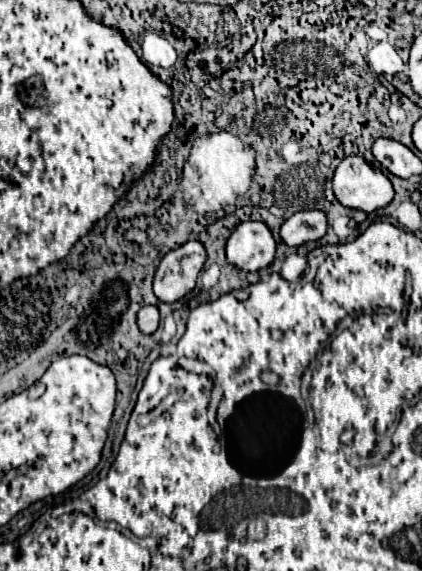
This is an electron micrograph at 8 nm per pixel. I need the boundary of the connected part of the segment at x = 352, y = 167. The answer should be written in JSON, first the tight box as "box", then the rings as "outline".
{"box":[332,156,394,214],"outline":[[[360,156],[344,158],[334,172],[332,184],[342,206],[366,214],[388,206],[394,198],[394,188],[382,170],[370,166]]]}

